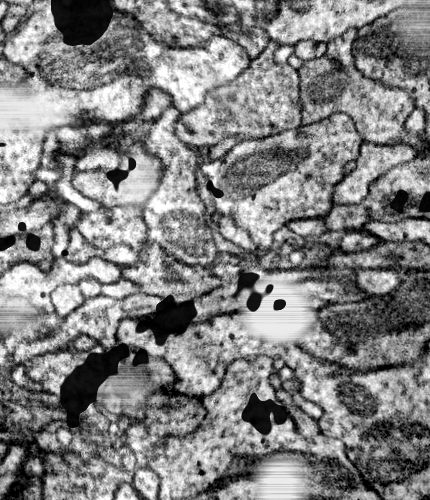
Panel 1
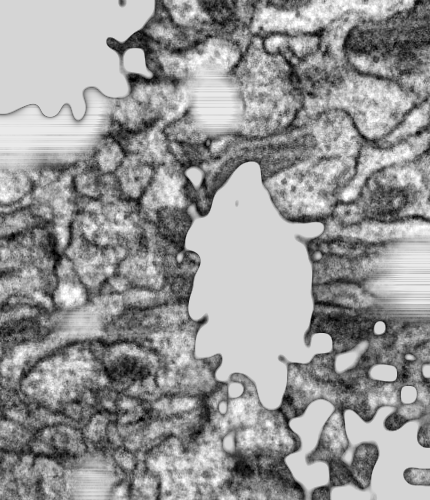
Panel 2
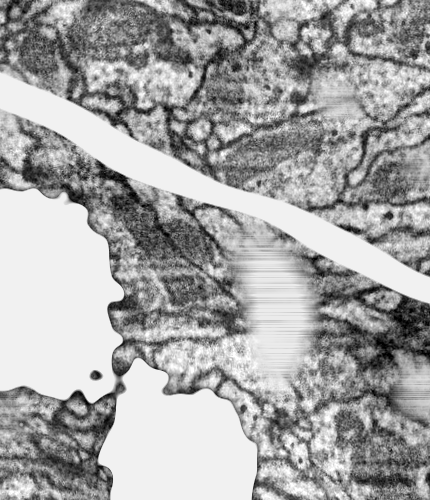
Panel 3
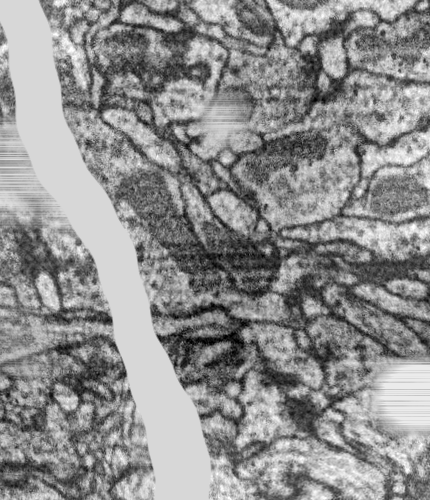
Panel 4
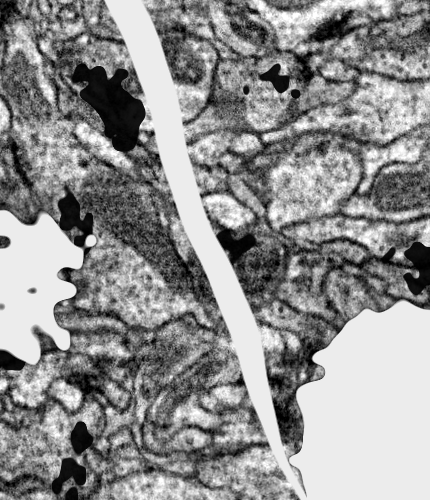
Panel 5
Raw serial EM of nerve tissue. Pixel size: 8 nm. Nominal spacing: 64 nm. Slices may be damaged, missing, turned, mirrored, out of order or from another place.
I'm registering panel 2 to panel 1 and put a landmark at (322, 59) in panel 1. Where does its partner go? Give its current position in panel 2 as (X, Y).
(315, 51)

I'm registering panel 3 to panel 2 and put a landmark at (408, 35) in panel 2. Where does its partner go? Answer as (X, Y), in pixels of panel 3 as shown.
(415, 17)

